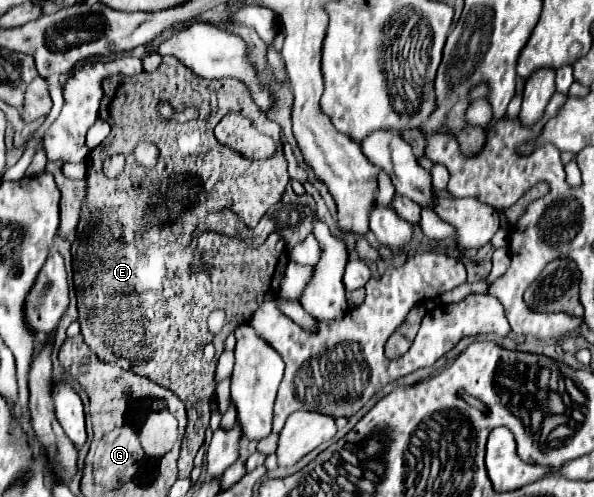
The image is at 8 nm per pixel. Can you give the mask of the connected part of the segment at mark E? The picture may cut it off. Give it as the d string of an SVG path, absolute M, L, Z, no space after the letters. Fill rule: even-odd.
M165 56L163 62L161 62L161 66L159 66L159 70L155 70L153 74L143 72L143 74L131 76L131 78L115 78L115 80L109 78L109 80L105 80L105 92L107 92L107 94L109 94L109 88L111 88L111 86L115 88L113 100L111 100L111 104L109 104L109 118L107 118L107 122L111 124L111 132L109 132L109 136L101 142L101 146L97 146L97 148L89 154L89 166L87 166L87 184L89 184L89 192L87 192L85 204L83 204L83 208L81 208L81 218L79 218L79 224L77 224L77 234L75 234L75 240L73 240L73 246L71 246L71 252L73 252L73 272L75 272L75 274L73 274L73 282L75 282L75 290L77 290L79 324L81 324L81 334L83 334L83 338L85 338L85 344L87 344L103 362L119 364L119 366L123 366L123 368L127 368L127 370L131 370L131 372L145 374L145 376L151 378L153 382L157 382L157 384L161 384L161 386L173 390L173 392L183 400L183 404L185 404L185 408L187 408L187 420L189 420L189 422L187 422L185 438L183 438L183 442L181 442L181 454L179 454L177 466L179 466L179 478L189 478L189 474L191 474L191 470L193 470L193 458L195 458L197 450L201 448L201 444L203 444L203 440L205 440L205 430L207 430L207 426L209 426L209 416L211 416L209 398L211 398L211 394L213 394L213 390L215 390L215 364L217 364L217 358L219 358L221 352L223 352L223 342L225 342L225 338L233 332L233 328L235 328L239 322L249 322L249 320L251 320L251 316L253 316L253 312L257 310L257 306L265 300L265 296L267 296L267 292L269 292L269 286L271 286L271 282L273 282L273 276L277 276L277 272L281 272L283 266L287 264L287 252L285 252L285 242L283 242L281 234L269 234L269 238L267 238L259 248L253 248L253 246L251 246L247 240L243 240L243 238L229 238L229 236L217 234L217 232L207 232L207 234L201 234L201 236L197 236L197 238L193 238L193 234L147 234L147 204L149 204L149 206L161 206L163 216L167 216L165 222L167 222L167 220L173 222L173 224L175 224L175 222L179 222L179 224L189 222L189 226L185 226L185 228L191 228L191 230L195 230L195 226L199 224L199 218L201 218L203 214L207 214L209 210L221 210L223 206L229 206L229 208L243 220L245 226L255 228L255 226L259 224L261 216L281 198L281 194L283 194L283 190L285 190L285 186L287 186L287 182L289 182L287 158L285 158L283 146L281 146L279 124L267 120L267 116L265 116L265 114L257 108L257 104L253 102L249 88L245 88L245 84L243 84L241 80L237 80L237 78L205 80L205 78L197 76L195 72L191 72L189 68L185 68L185 64L183 64L181 60L177 60L177 58L173 58L173 56ZM159 98L169 98L169 102L173 104L173 108L179 110L179 112L193 106L193 108L197 108L199 114L197 114L195 120L189 120L189 122L183 122L183 124L171 122L171 120L163 120L163 118L155 112L155 104L159 102ZM229 112L243 112L243 116L251 118L251 122L255 124L255 128L257 128L259 132L271 136L271 138L275 140L275 144L277 144L275 154L273 154L271 158L265 158L265 160L255 160L255 158L245 158L245 156L237 154L235 150L231 150L231 148L219 144L219 140L215 138L213 130L215 130L215 126L221 122L221 118L223 118L225 114L229 114ZM139 142L155 142L155 144L159 146L159 164L155 166L155 170L145 170L145 168L141 168L141 166L135 164L133 148L135 148ZM113 154L123 154L123 156L127 158L127 162L125 162L125 170L123 170L117 178L107 178L107 176L103 174L103 162L105 162L109 156L113 156ZM199 250L207 250L207 252L209 252L209 270L207 270L205 274L195 276L195 274L191 274L191 270L189 270L189 262L191 262L193 252L199 252ZM215 308L223 308L223 310L225 310L225 314L227 314L227 324L223 326L223 330L221 330L219 334L213 336L213 334L209 334L209 330L207 330L207 316L209 316ZM209 342L215 344L215 358L213 358L211 362L205 362L205 360L203 360L203 348L205 348L205 344L209 344Z

